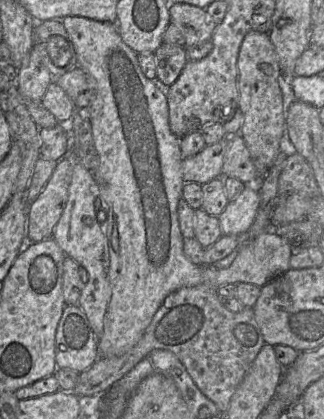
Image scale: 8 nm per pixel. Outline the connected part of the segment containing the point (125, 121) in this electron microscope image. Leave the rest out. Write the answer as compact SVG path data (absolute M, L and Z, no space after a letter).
M67 16L61 22L74 46L78 67L95 83L95 96L86 109L86 117L98 154L98 166L93 177L106 206L104 234L109 253L107 275L112 292L104 318L103 334L98 339L98 351L99 357L116 357L125 354L139 342L164 299L172 292L201 284L220 287L228 283L236 285L245 282L262 287L290 269L292 246L274 230L266 230L250 239L248 234L241 237L238 254L227 268L193 264L183 251L184 237L178 221L177 207L185 184L183 156L180 139L169 127L166 96L142 73L138 54L121 39L117 20L116 23L110 23Z

